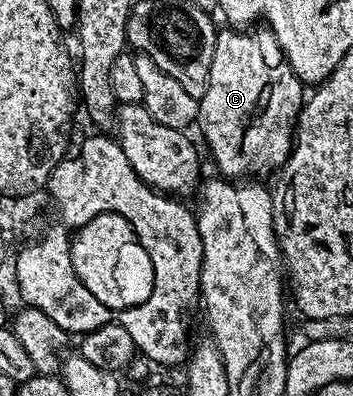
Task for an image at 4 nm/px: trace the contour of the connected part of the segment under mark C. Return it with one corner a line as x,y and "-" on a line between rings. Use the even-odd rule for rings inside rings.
226,28
219,33
216,48
212,56
212,72
208,88
198,104
198,122
202,134
206,137
206,146
214,157
213,165
217,173
224,176
224,164
240,164
240,154
244,138
252,126
252,120
262,116
262,94
272,86
274,96
286,92
290,100
290,76
293,68
286,59
286,53
280,48
276,36
270,29
251,29
243,32
238,28

